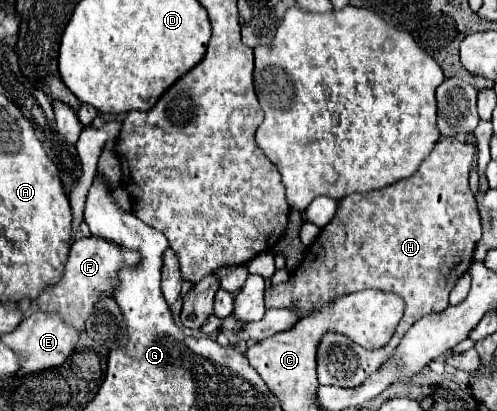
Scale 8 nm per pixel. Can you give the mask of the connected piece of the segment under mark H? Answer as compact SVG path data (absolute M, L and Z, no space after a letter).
M441 136L435 144L433 152L421 162L419 170L403 178L395 184L389 184L381 190L371 190L363 194L349 194L347 198L337 202L337 214L335 218L319 232L319 236L313 240L313 244L307 248L305 258L297 266L297 270L289 276L287 282L281 282L277 286L265 288L265 306L267 308L293 308L301 310L301 318L323 310L329 302L359 292L363 288L377 288L399 294L407 308L405 314L393 334L393 340L379 350L367 350L359 344L351 342L343 334L327 332L323 334L317 350L317 376L319 384L327 386L345 386L355 388L363 384L363 380L373 374L399 346L401 338L425 314L443 312L449 306L449 292L453 290L455 282L469 270L473 264L473 250L477 240L481 238L481 222L479 222L479 210L475 196L469 188L469 170L471 162L475 158L475 148L467 142L459 142L457 138L445 138Z

